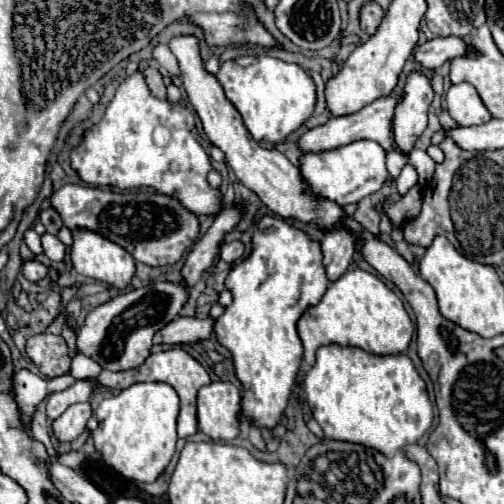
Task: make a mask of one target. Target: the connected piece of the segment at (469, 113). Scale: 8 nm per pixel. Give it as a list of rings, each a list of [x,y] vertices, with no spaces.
[[[458,83],[452,85],[446,93],[446,109],[452,115],[452,119],[462,125],[480,125],[492,119],[490,111],[484,107],[478,91],[470,83]]]

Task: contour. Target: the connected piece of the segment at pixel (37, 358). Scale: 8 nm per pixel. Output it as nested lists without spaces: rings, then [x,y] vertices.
[[[40,333],[31,336],[26,343],[26,353],[48,377],[58,377],[70,371],[68,349],[60,335]]]

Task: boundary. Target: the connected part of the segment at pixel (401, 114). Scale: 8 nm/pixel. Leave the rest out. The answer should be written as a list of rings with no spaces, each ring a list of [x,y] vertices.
[[[420,71],[410,73],[404,87],[404,99],[396,107],[394,115],[394,143],[402,151],[402,155],[412,153],[414,143],[426,129],[432,97],[434,91],[430,85],[430,77]]]

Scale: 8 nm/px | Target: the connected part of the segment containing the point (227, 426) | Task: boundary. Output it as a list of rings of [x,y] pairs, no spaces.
[[[214,381],[198,391],[198,425],[214,441],[232,441],[240,433],[242,393],[236,385]]]

